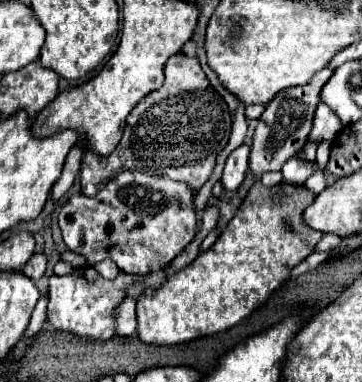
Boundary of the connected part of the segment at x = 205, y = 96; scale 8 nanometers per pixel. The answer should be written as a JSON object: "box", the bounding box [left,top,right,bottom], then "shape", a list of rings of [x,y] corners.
{"box":[81,53,231,197],"shape":[[[177,53],[169,57],[165,65],[165,83],[145,95],[129,113],[123,137],[113,155],[101,157],[87,149],[81,161],[81,193],[93,197],[99,189],[125,169],[145,171],[153,177],[167,177],[187,183],[193,191],[199,191],[215,169],[217,155],[231,135],[231,113],[221,95],[211,87],[197,57]]]}

